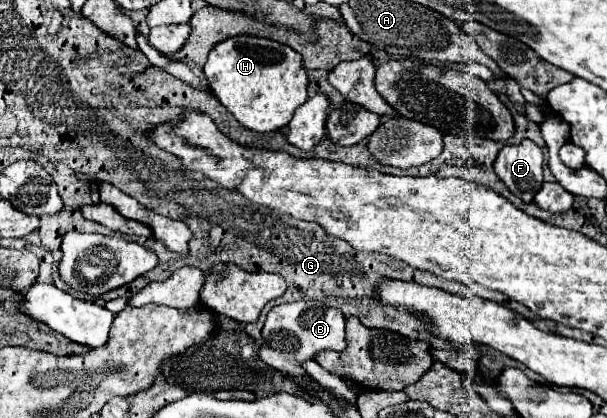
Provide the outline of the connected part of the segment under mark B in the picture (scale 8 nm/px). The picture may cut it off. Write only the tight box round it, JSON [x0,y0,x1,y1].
[260,300,346,378]

